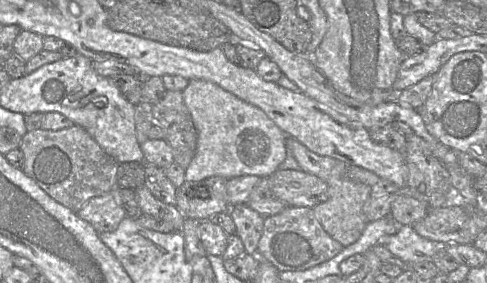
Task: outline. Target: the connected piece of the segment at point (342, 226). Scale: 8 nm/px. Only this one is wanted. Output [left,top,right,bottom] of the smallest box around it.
[286,137,371,247]

